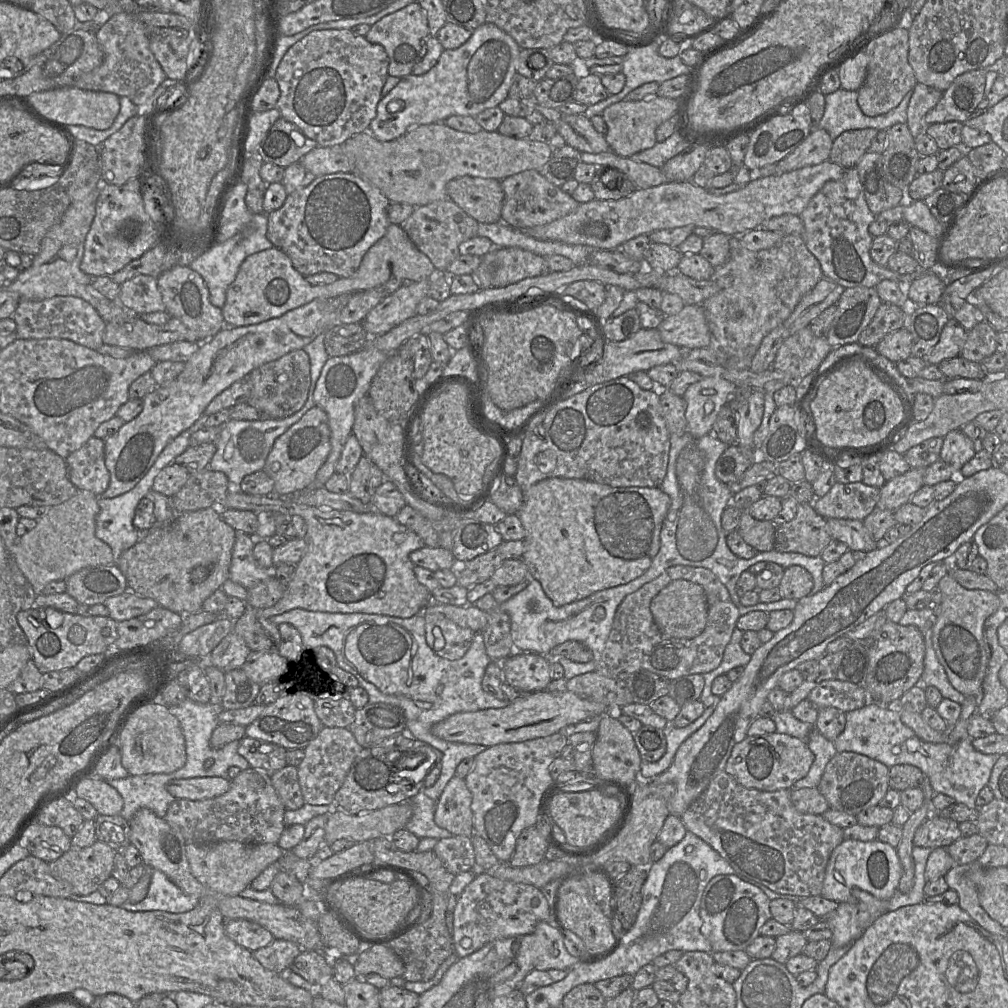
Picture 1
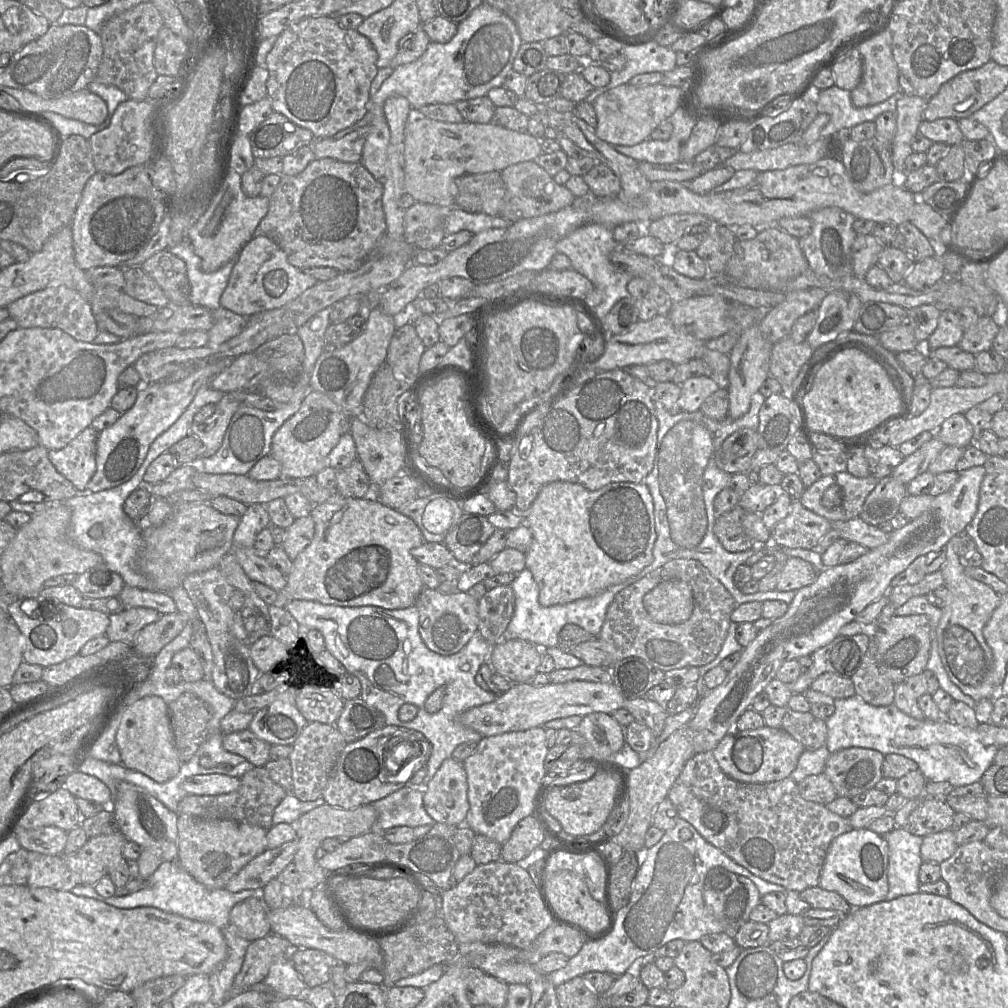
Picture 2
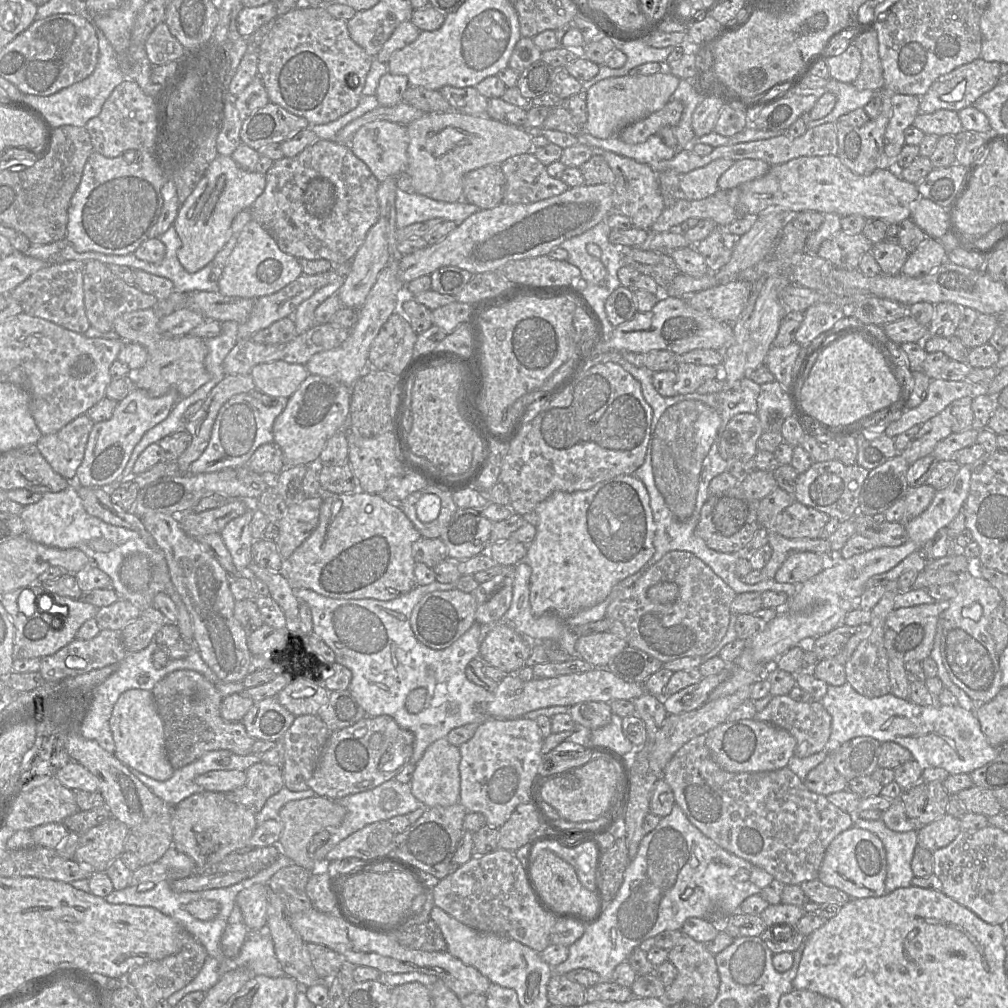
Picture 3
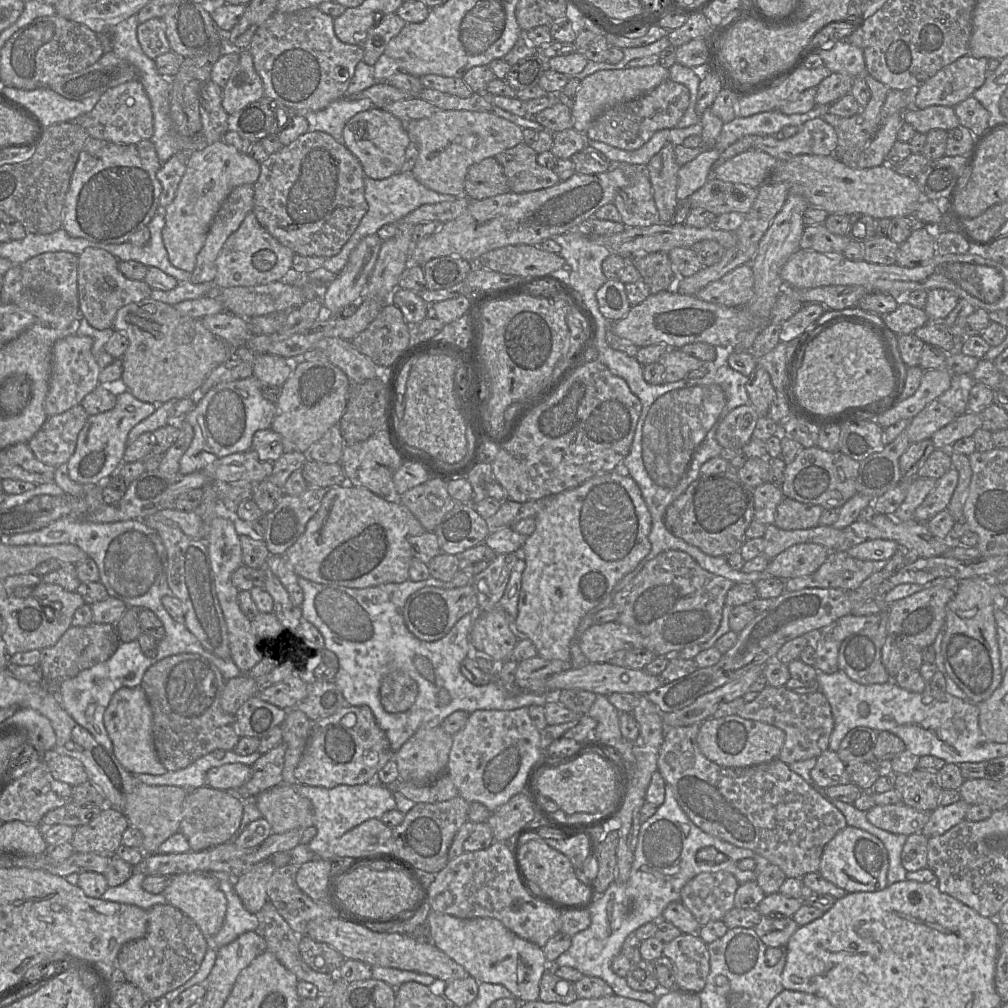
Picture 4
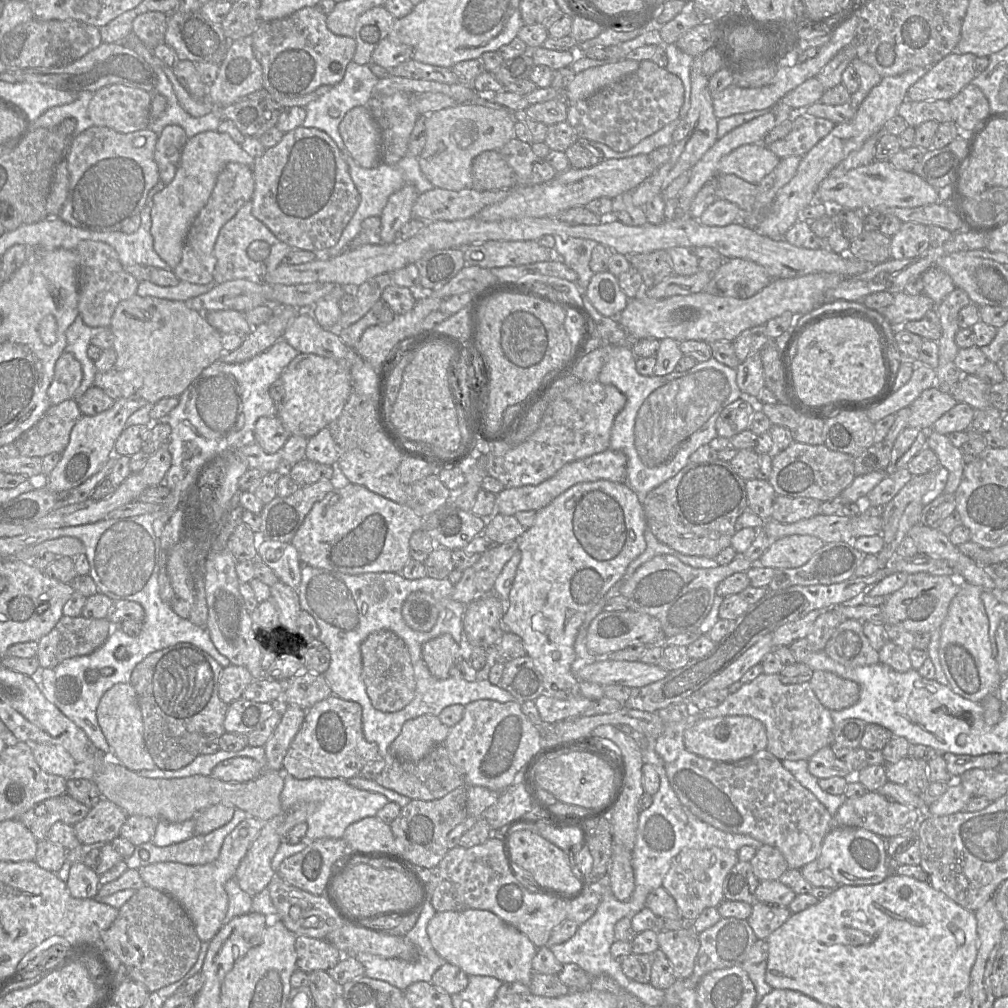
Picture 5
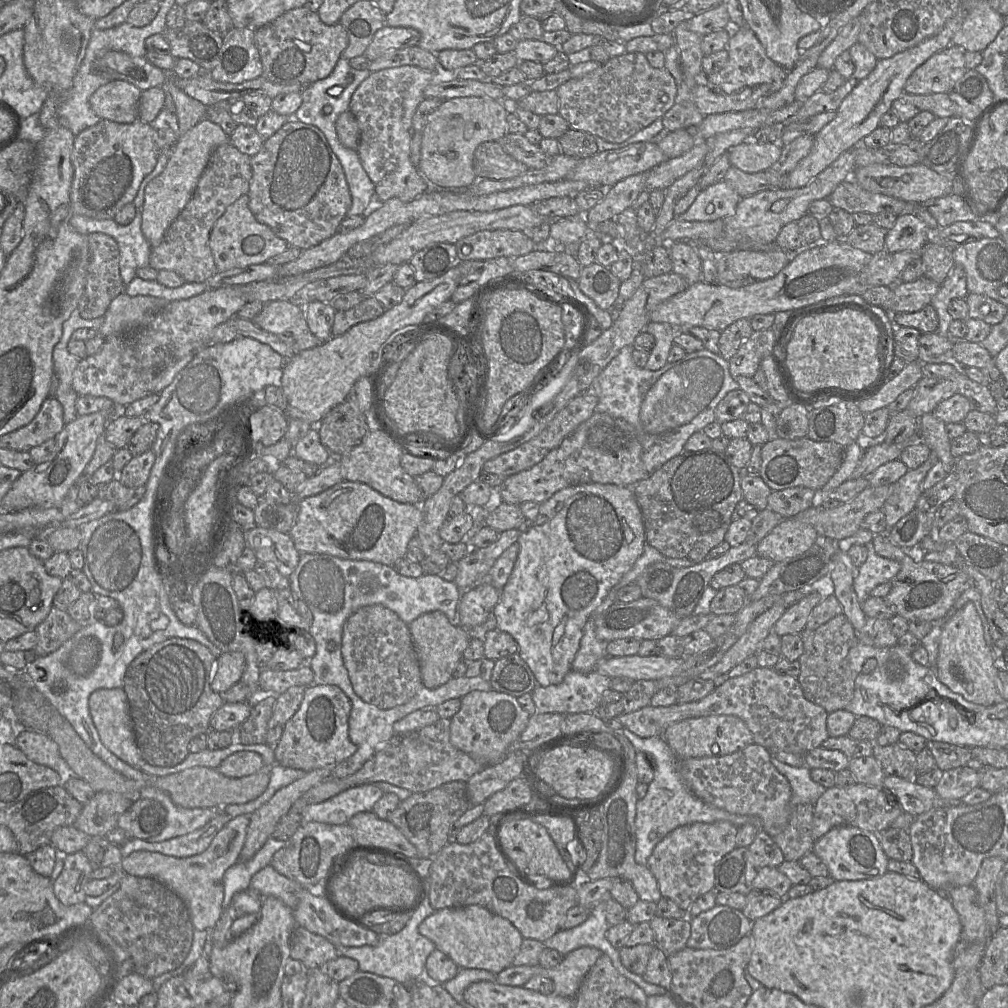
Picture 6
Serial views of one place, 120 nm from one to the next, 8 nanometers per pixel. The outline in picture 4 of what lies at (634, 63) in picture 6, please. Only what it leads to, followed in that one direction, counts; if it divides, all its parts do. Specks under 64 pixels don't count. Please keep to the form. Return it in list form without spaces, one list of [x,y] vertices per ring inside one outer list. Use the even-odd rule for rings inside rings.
[[[667,79],[650,92],[604,110],[590,124],[585,135],[590,140],[604,142],[623,150],[635,150],[660,130],[676,127],[689,106],[690,93],[686,86]]]

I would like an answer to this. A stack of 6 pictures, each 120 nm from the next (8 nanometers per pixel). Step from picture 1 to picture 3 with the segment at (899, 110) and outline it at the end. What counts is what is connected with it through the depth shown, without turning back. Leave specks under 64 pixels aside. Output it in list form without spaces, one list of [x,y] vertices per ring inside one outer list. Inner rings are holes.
[[[832,78],[825,85],[825,91],[836,96],[836,103],[832,111],[819,120],[807,121],[807,127],[813,127],[824,123],[835,124],[840,116],[864,106],[875,96],[873,90],[859,90],[853,83],[844,83]]]

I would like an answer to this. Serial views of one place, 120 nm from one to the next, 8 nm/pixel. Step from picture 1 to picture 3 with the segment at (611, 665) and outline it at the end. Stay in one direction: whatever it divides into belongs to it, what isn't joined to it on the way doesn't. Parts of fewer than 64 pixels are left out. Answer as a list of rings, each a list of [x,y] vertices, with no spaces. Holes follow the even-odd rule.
[[[674,550],[667,552],[659,561],[649,567],[640,578],[633,582],[632,585],[625,588],[620,594],[618,594],[617,597],[607,607],[605,618],[607,618],[609,622],[608,631],[623,639],[627,643],[627,646],[638,648],[655,657],[662,663],[666,663],[683,657],[703,656],[718,646],[727,633],[731,615],[731,603],[733,602],[736,595],[737,593],[697,556],[687,551]],[[662,582],[671,582],[677,585],[679,593],[677,599],[674,602],[665,604],[657,603],[649,599],[647,596],[648,589],[651,586]]]

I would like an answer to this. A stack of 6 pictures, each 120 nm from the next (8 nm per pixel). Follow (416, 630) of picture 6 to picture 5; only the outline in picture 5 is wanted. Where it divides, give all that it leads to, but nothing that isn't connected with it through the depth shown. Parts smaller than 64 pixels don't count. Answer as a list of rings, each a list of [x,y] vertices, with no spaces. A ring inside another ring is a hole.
[[[445,633],[422,645],[422,658],[431,675],[444,680],[450,676],[456,661],[462,658],[462,648],[450,634]]]

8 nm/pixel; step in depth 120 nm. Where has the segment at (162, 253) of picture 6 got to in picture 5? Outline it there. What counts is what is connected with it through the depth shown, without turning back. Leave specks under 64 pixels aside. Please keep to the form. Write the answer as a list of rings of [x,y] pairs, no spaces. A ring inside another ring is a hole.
[[[228,163],[219,173],[213,191],[198,215],[192,222],[186,235],[182,257],[179,264],[171,271],[180,281],[204,285],[213,280],[216,266],[214,245],[221,228],[239,209],[251,201],[254,192],[252,170],[240,163]]]

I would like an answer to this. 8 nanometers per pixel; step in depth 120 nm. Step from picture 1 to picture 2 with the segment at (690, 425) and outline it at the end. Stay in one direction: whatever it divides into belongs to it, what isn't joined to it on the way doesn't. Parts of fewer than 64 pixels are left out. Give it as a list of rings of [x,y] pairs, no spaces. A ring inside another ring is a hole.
[[[708,376],[687,379],[681,384],[681,395],[679,397],[681,411],[699,411],[705,399],[719,388],[719,383]]]

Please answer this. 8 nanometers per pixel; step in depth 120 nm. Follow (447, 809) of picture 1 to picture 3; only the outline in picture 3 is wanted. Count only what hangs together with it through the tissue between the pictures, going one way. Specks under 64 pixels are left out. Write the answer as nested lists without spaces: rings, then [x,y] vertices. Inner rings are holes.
[[[447,738],[433,742],[425,750],[422,758],[415,765],[410,781],[411,793],[425,808],[448,807],[460,801],[460,751],[451,745]]]

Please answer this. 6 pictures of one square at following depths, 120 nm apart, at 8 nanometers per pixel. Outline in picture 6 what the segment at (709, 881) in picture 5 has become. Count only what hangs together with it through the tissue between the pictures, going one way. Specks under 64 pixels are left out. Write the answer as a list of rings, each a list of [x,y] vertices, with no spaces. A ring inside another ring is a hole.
[[[727,821],[697,822],[670,832],[654,848],[647,867],[657,880],[662,897],[673,900],[686,912],[700,896],[714,889],[717,863],[736,846],[737,827]]]

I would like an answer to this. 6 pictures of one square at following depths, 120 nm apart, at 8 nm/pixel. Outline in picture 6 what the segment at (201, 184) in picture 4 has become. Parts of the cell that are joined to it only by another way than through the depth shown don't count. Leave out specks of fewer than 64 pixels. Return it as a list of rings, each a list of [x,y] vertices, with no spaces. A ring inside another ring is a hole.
[[[202,119],[180,136],[171,148],[165,169],[152,179],[145,188],[144,203],[141,208],[141,228],[151,248],[161,243],[167,228],[186,206],[212,152],[218,146],[228,142],[230,142],[230,137],[224,133],[218,124],[208,119]]]

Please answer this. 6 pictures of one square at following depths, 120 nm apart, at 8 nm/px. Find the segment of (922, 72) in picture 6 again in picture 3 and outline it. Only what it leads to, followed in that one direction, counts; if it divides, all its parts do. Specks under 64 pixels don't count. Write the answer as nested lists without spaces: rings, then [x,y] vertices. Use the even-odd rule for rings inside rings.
[[[978,58],[940,76],[933,82],[928,91],[919,97],[920,113],[931,114],[942,109],[958,112],[972,106],[980,96],[996,86],[1001,76],[1000,64],[1000,62],[988,62]]]

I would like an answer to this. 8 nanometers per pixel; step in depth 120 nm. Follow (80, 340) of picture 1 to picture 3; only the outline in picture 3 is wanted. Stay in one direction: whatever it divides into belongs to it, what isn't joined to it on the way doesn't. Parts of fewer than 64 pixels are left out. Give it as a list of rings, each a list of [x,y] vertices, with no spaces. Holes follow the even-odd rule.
[[[54,261],[33,273],[10,294],[18,301],[25,313],[84,334],[91,327],[84,305],[84,268],[84,261]]]

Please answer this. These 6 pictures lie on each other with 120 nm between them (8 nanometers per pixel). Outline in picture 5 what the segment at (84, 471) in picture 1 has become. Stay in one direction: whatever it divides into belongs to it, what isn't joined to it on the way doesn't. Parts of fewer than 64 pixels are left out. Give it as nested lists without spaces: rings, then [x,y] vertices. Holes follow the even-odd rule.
[[[74,399],[50,405],[41,419],[13,444],[21,455],[27,457],[61,454],[69,443],[72,428],[81,416]]]

